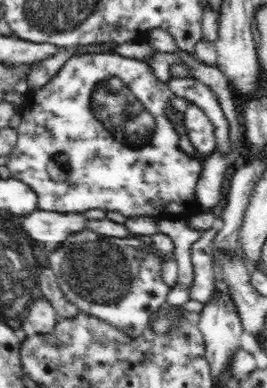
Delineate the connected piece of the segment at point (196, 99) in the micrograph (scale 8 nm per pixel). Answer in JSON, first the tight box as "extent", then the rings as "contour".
{"extent":[168,77,232,154],"contour":[[[189,77],[170,78],[168,83],[176,96],[196,104],[209,116],[215,126],[218,151],[224,154],[232,153],[228,120],[212,89],[201,80]]]}

